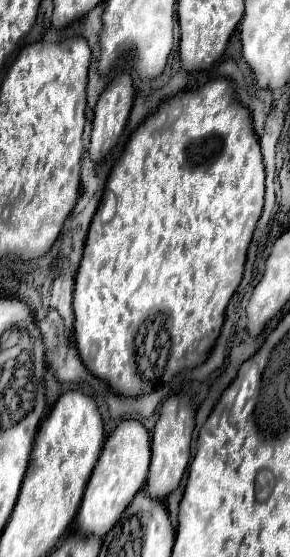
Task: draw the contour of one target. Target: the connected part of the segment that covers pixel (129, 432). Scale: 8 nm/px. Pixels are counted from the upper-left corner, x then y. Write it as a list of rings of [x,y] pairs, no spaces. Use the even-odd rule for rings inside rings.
[[[135,419],[121,421],[117,429],[109,435],[109,439],[105,441],[101,457],[87,483],[83,503],[75,519],[81,533],[105,537],[113,529],[113,525],[121,519],[123,511],[133,501],[137,491],[141,491],[141,487],[145,485],[149,461],[151,461],[149,431]]]

